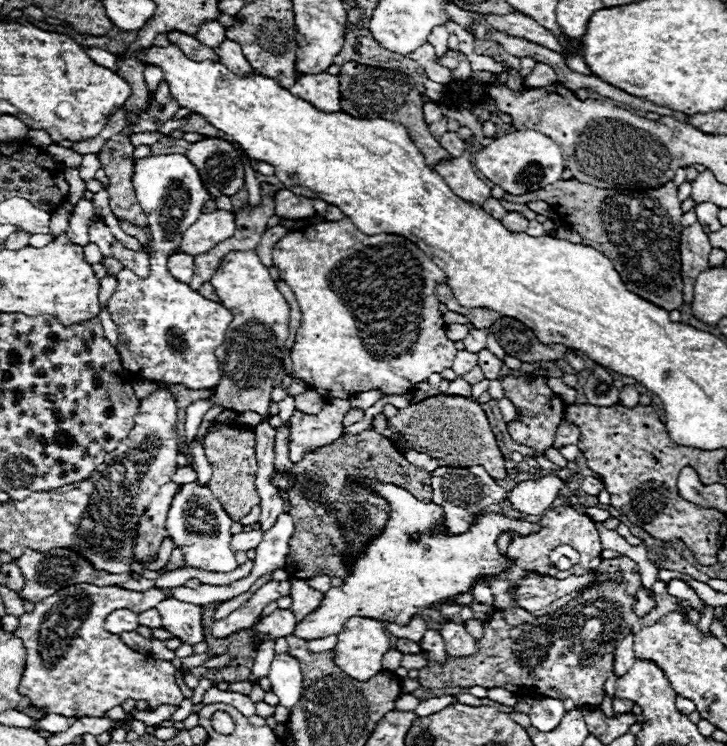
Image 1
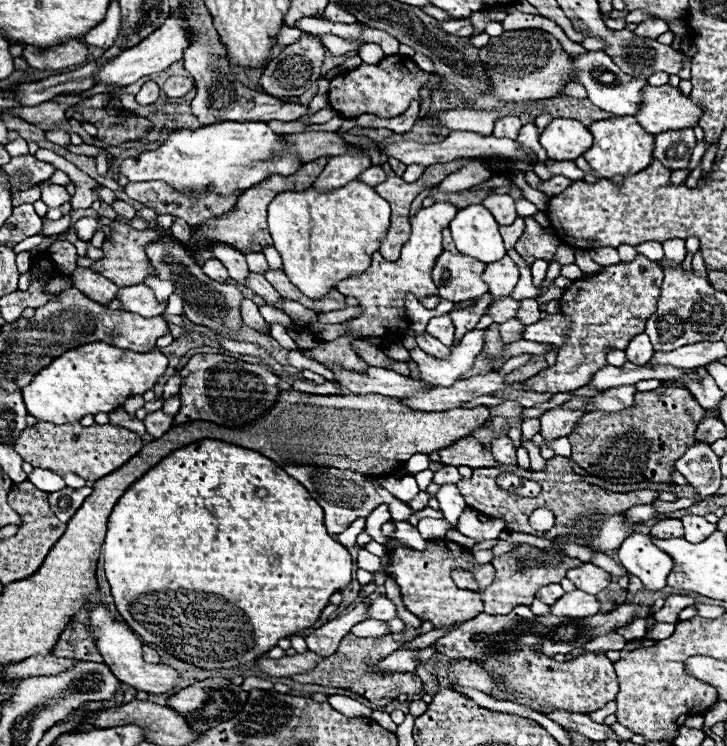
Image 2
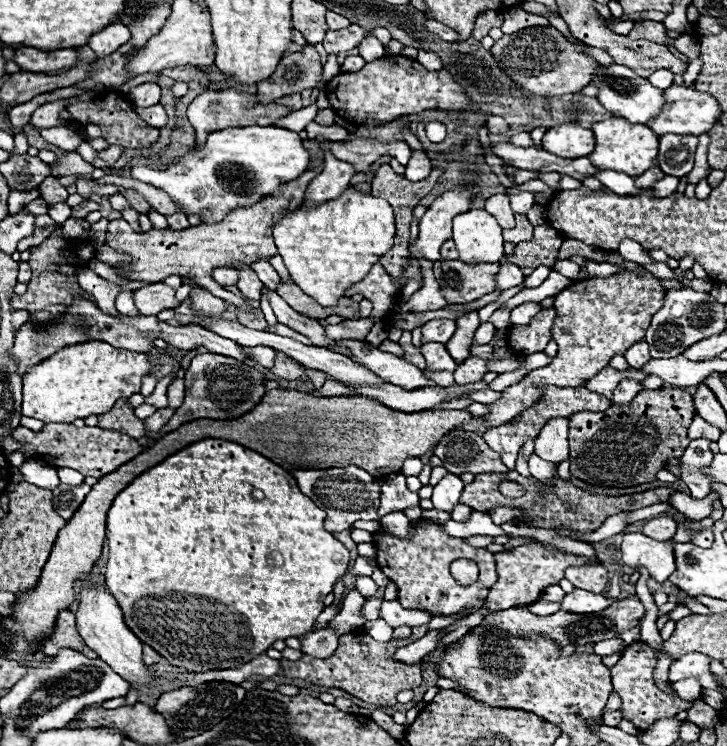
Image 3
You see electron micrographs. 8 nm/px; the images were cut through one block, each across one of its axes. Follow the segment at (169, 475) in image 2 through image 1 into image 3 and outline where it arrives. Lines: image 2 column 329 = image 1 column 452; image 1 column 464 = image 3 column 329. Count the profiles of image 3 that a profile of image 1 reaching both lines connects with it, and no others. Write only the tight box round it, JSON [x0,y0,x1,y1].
[106,438,350,672]

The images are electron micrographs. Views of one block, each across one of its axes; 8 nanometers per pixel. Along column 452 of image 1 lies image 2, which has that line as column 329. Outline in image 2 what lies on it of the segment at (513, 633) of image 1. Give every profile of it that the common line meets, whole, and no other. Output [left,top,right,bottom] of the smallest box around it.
[290,620,422,706]

